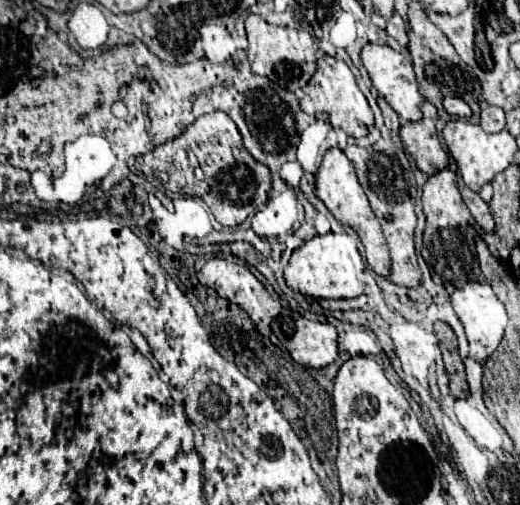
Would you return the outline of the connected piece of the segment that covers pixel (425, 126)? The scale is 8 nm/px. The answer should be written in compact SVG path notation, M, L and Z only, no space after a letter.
M422 102L420 110L422 120L404 124L400 128L400 138L404 142L404 148L416 160L418 170L426 172L428 176L434 176L440 170L448 168L448 154L442 150L442 144L438 140L436 108L430 102Z

